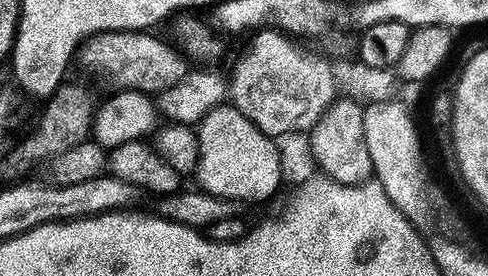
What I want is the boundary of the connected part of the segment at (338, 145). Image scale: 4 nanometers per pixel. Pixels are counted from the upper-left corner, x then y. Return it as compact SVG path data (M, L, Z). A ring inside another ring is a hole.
M338 97L321 114L320 120L308 131L316 169L339 184L360 186L374 177L371 155L364 140L364 112L360 101Z

